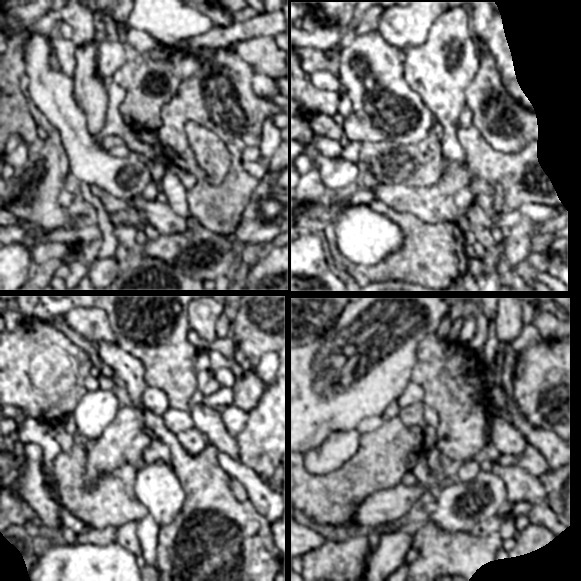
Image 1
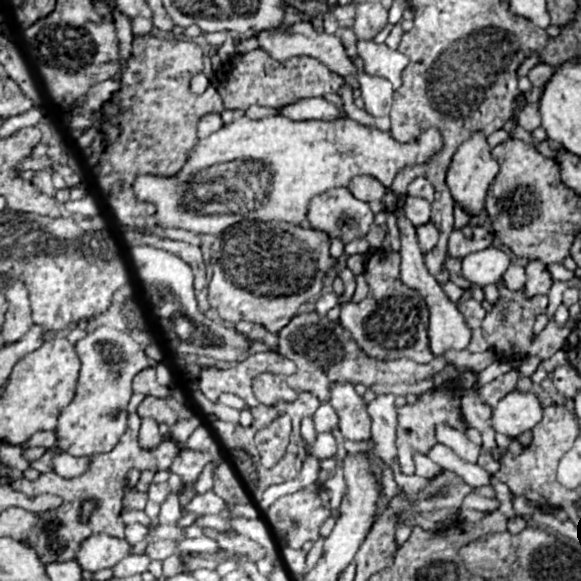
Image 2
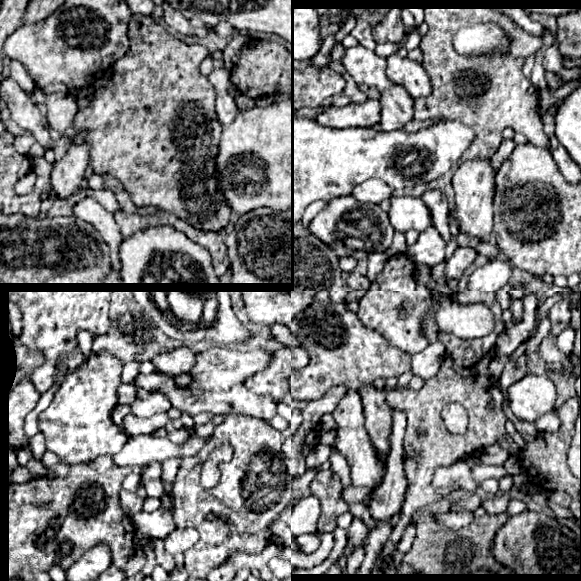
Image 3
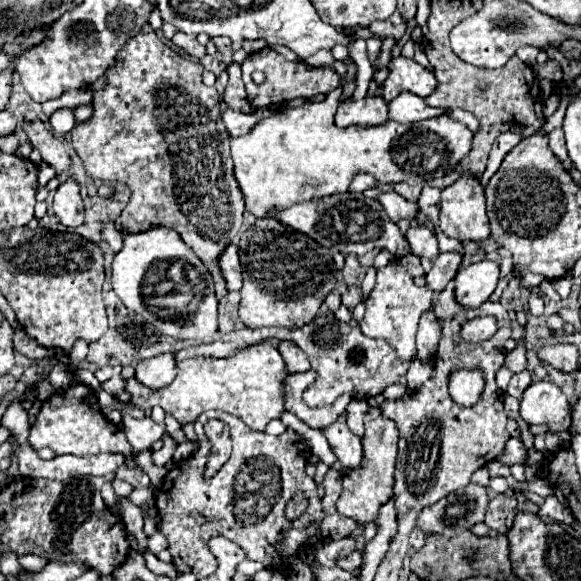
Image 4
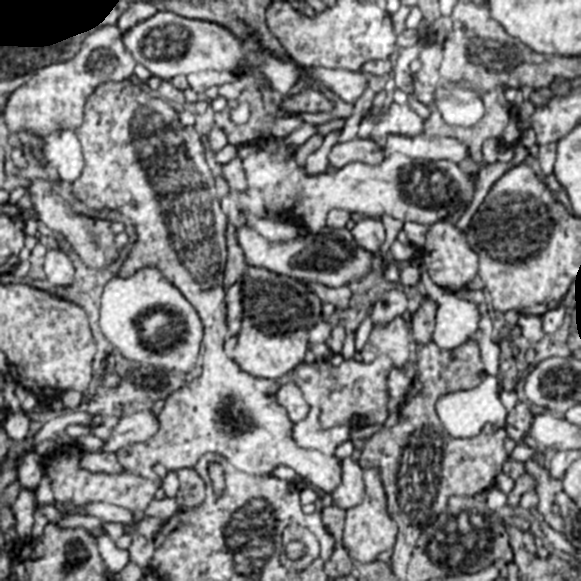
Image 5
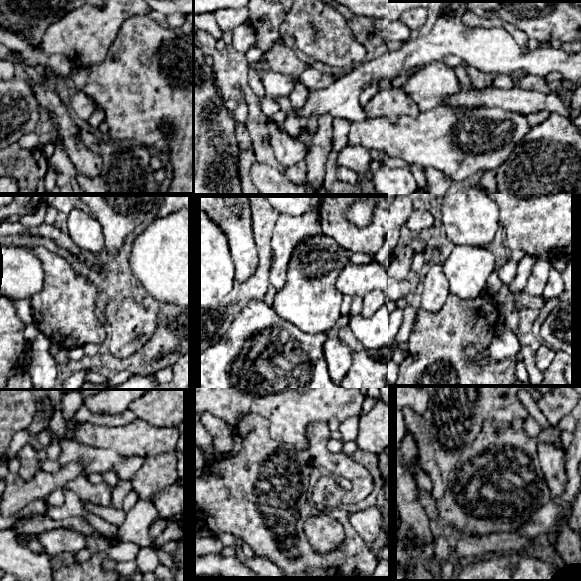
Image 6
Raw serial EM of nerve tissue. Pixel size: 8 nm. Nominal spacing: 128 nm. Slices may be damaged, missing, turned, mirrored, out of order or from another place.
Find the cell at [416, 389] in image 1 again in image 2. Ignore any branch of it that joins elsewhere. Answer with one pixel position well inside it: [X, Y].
[209, 125]

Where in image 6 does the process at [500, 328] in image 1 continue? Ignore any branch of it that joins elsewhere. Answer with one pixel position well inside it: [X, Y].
[86, 232]

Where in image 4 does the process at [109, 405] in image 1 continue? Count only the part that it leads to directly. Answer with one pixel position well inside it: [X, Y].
[475, 284]

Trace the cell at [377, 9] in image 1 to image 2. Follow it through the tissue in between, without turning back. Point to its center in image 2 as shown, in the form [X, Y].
[45, 464]

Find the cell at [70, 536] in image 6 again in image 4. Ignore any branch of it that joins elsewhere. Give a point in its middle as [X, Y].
[30, 562]

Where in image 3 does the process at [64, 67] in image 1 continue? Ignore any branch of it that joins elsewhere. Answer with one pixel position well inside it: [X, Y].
[353, 561]

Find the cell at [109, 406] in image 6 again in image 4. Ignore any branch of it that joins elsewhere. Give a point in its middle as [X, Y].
[157, 374]

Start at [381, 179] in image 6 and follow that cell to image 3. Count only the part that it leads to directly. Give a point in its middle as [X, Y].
[406, 213]

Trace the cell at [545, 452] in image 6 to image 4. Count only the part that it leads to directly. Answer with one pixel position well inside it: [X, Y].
[566, 571]

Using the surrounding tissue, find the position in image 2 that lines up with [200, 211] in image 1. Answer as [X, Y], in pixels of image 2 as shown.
[300, 383]

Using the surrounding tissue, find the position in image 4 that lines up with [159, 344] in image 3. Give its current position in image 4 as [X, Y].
[150, 343]

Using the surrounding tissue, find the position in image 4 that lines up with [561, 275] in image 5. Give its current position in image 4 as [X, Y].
[573, 250]

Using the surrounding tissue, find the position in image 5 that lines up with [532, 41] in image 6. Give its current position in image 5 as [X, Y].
[503, 94]

